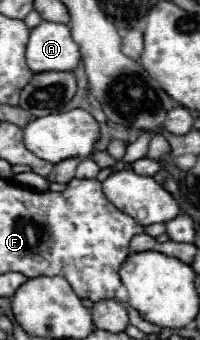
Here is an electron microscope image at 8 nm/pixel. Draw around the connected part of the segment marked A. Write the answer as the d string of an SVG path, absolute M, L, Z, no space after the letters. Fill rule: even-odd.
M41 21L31 29L25 57L33 73L73 71L81 59L79 47L71 39L69 27L51 21Z

